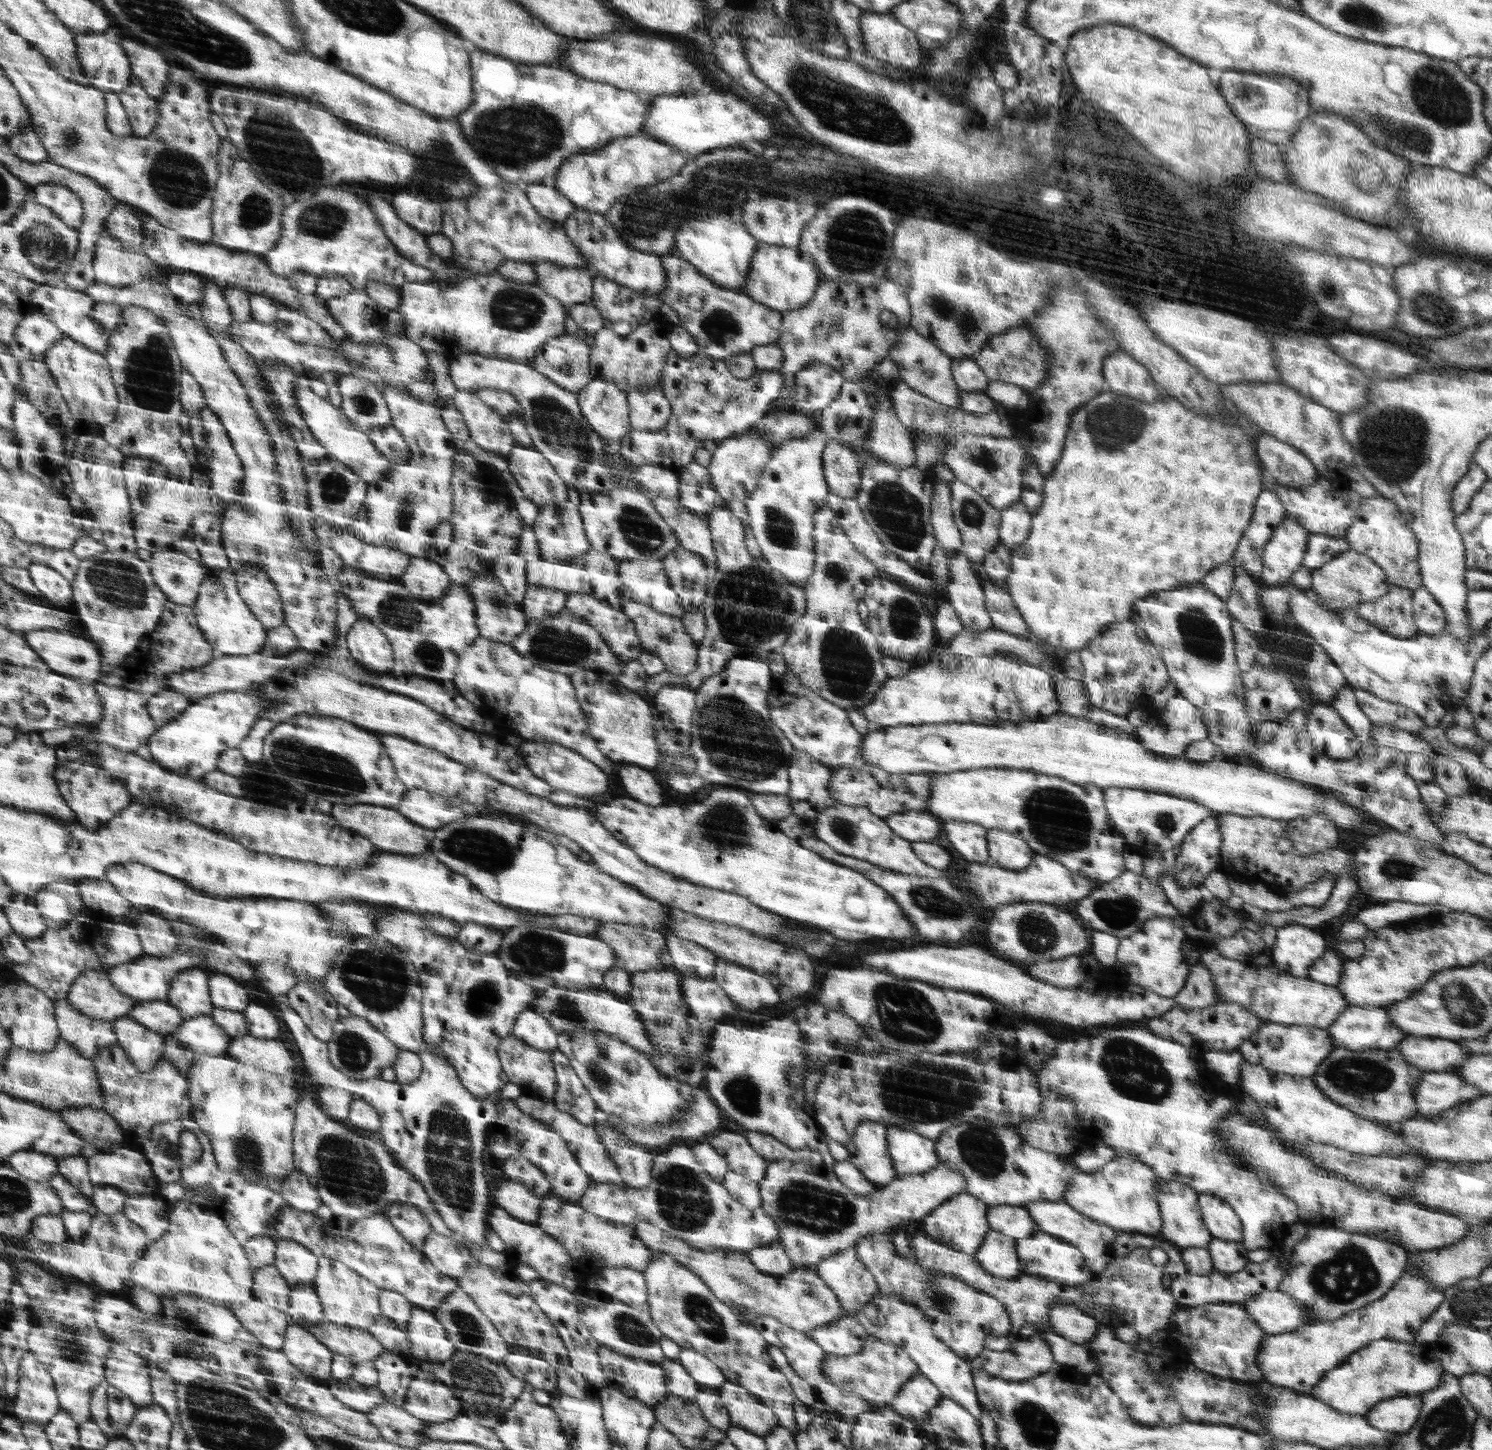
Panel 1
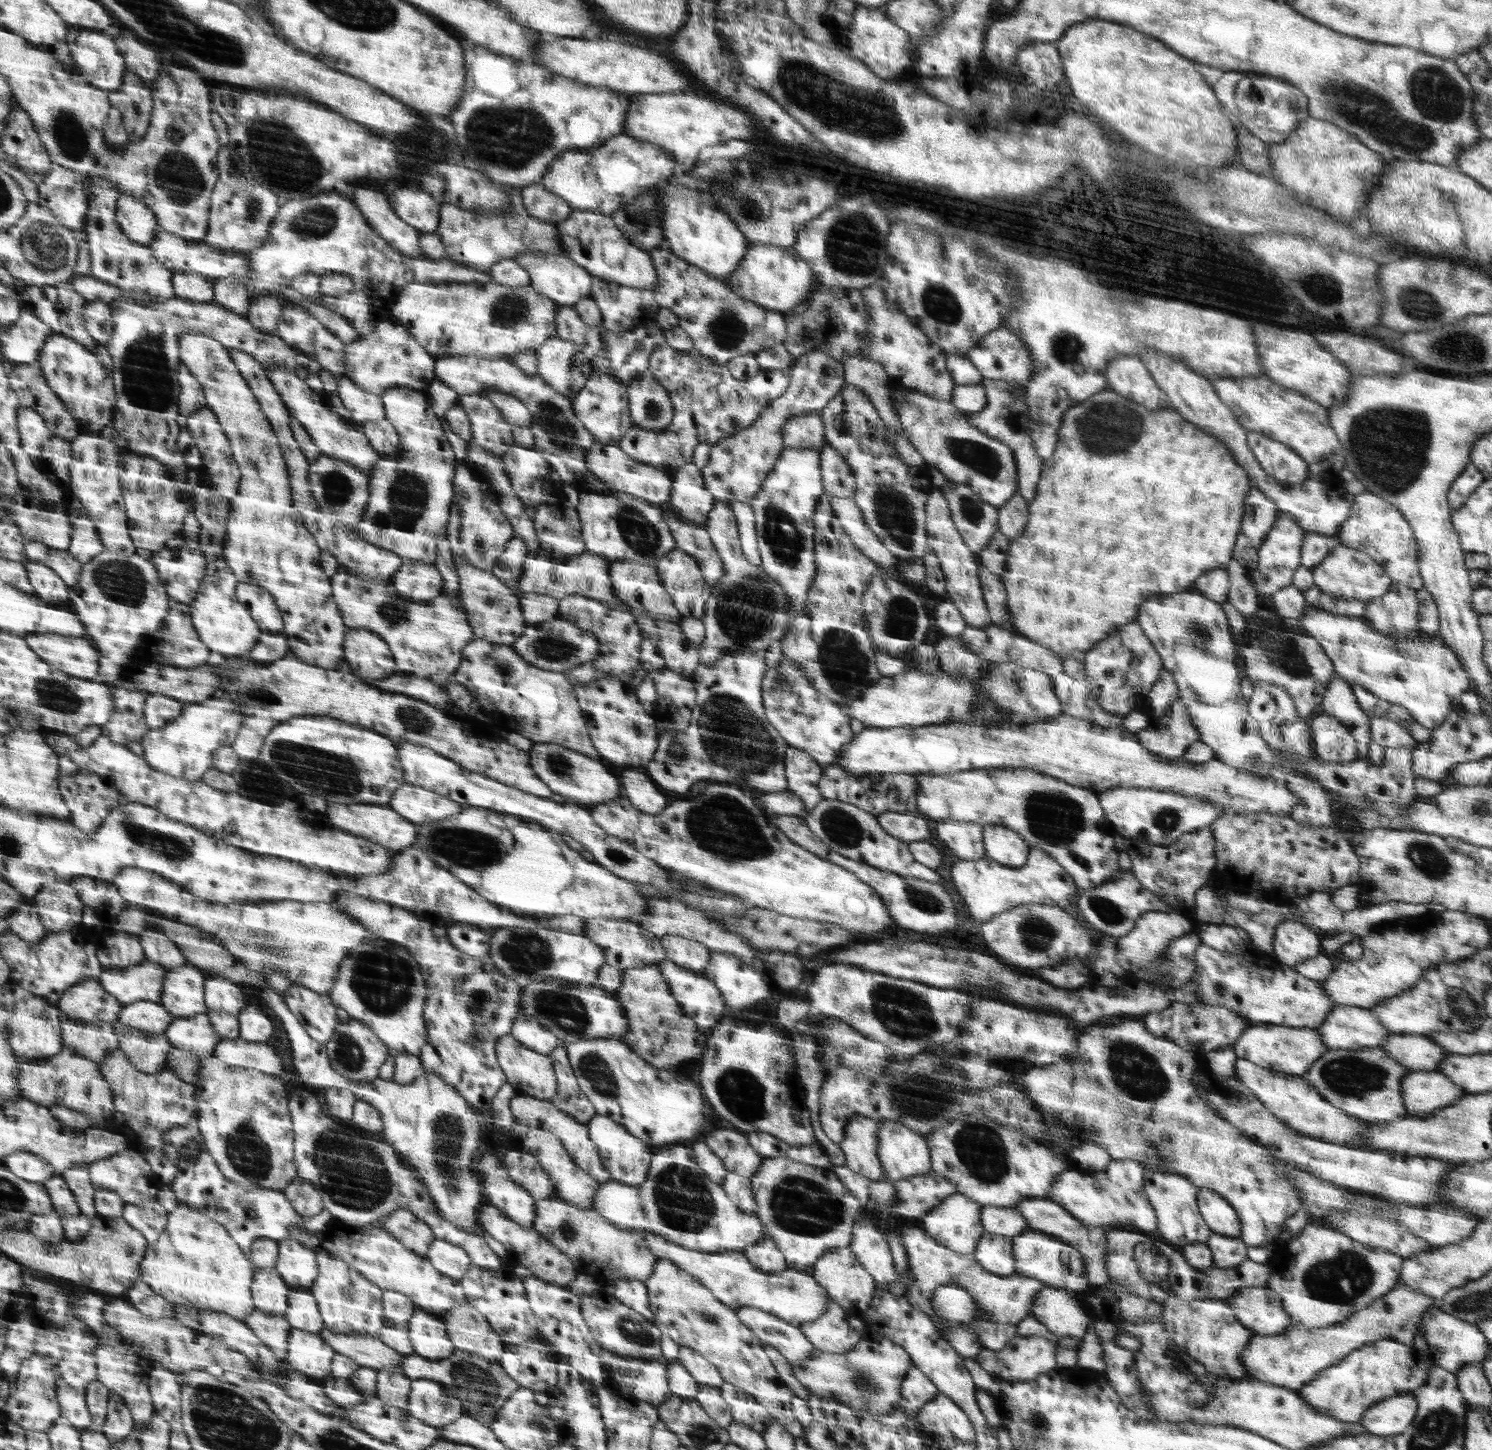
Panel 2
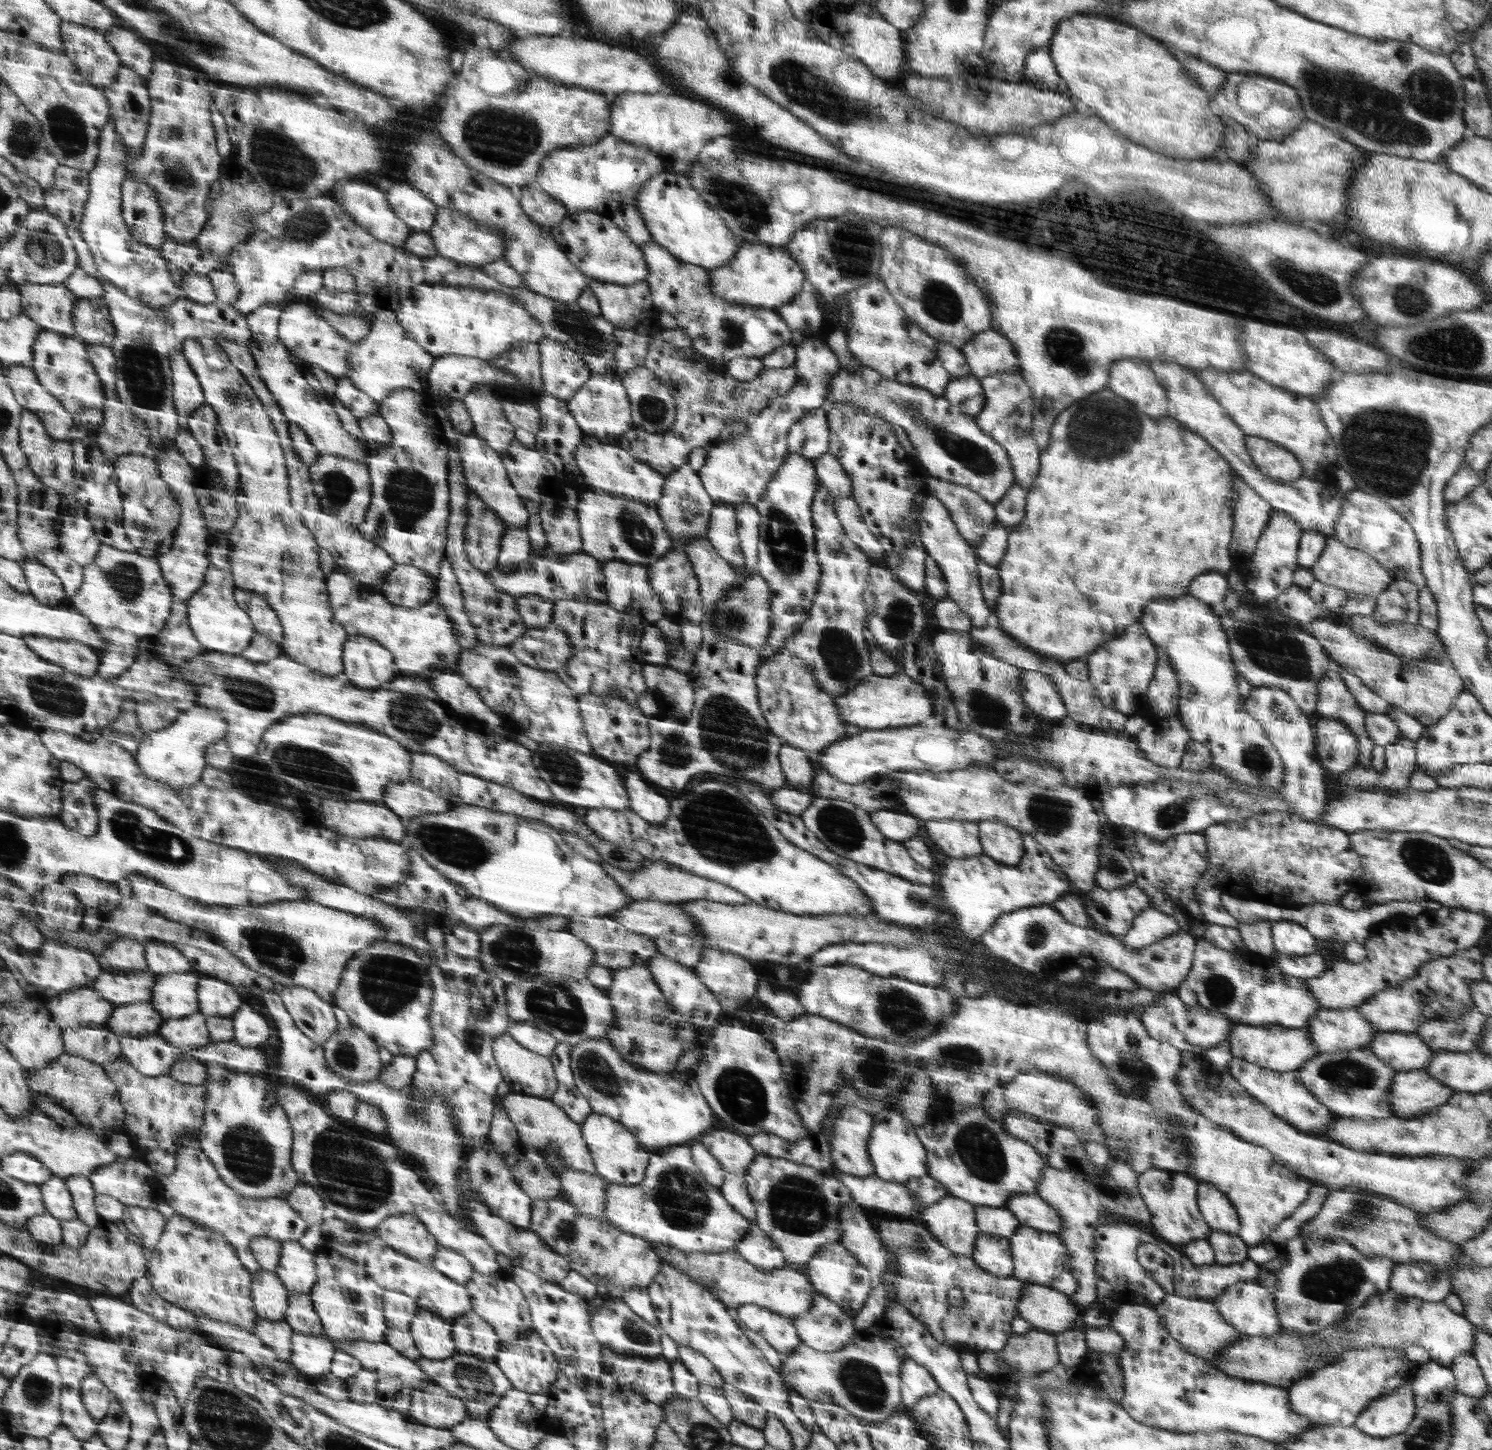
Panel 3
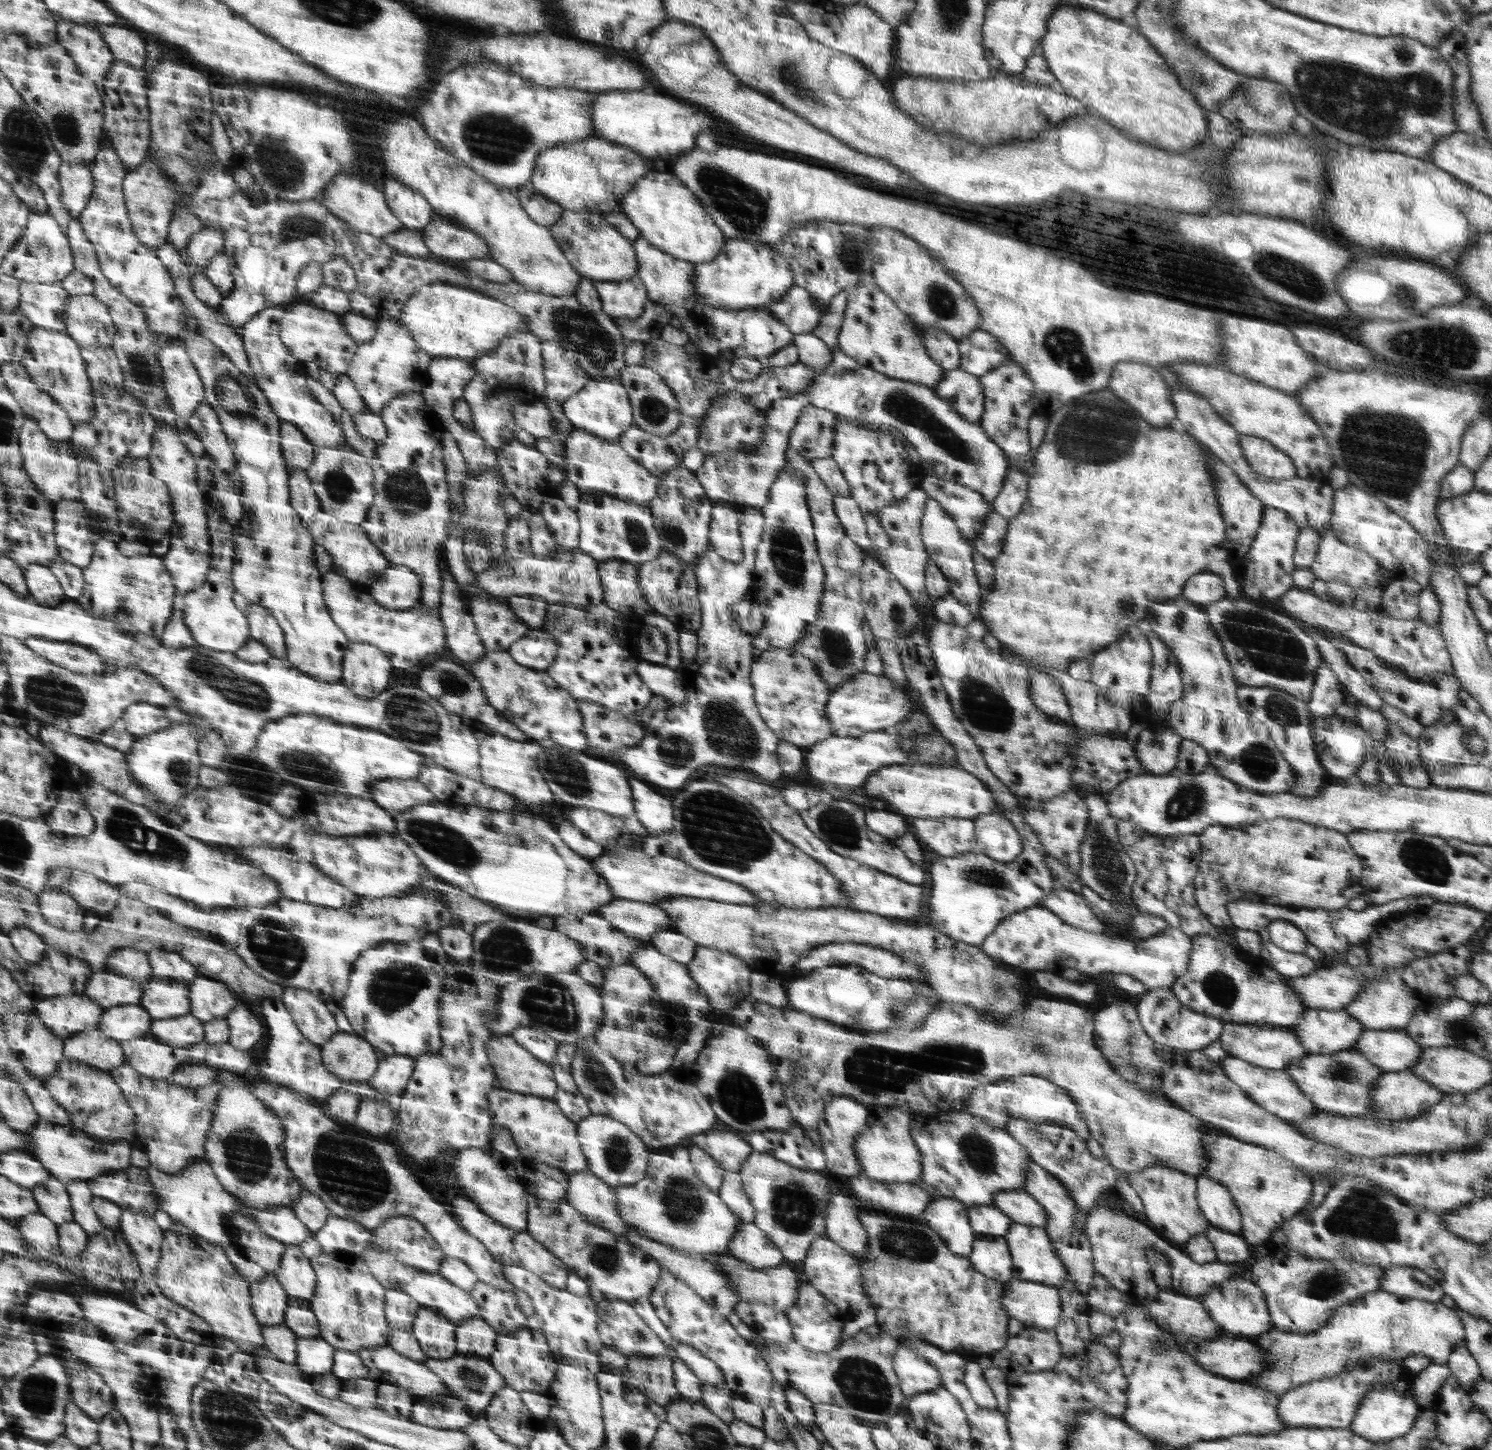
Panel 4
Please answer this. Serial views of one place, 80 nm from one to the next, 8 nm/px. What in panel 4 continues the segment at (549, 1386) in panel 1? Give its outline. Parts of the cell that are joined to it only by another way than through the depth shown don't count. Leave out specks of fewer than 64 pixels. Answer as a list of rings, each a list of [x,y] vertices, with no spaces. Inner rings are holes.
[[[520,1328],[514,1334],[506,1334],[502,1336],[502,1342],[497,1344],[498,1350],[494,1350],[493,1354],[488,1357],[488,1361],[501,1374],[506,1374],[506,1382],[510,1382],[510,1388],[524,1392],[524,1390],[534,1390],[534,1392],[542,1392],[550,1386],[550,1382],[556,1376],[556,1358],[554,1352],[548,1348],[546,1338],[540,1330],[528,1330],[528,1328]]]

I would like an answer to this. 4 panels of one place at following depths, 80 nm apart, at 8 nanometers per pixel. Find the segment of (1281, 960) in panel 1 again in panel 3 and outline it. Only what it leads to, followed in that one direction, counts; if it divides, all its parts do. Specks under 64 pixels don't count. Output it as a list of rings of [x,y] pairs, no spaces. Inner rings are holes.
[[[1275,921],[1271,926],[1274,948],[1286,956],[1297,957],[1316,953],[1316,938],[1304,925],[1292,921]]]

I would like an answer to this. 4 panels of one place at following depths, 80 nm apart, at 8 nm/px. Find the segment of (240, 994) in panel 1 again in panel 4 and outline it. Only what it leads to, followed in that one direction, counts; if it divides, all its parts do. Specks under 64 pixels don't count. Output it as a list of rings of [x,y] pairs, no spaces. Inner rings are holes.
[[[199,976],[192,983],[193,1014],[202,1022],[226,1019],[240,1002],[226,982]]]

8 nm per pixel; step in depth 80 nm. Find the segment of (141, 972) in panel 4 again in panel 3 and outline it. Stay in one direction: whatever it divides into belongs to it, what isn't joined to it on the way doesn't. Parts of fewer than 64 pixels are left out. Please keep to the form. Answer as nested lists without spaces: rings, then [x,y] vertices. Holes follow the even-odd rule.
[[[130,938],[115,940],[107,945],[100,962],[106,971],[130,973],[146,970],[149,968],[147,946]]]

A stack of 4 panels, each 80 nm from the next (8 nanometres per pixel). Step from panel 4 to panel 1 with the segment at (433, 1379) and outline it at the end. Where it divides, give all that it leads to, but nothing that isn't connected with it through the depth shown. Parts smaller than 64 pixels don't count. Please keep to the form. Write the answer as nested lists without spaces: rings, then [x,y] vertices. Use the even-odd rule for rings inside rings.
[[[322,1320],[319,1324],[303,1324],[302,1328],[313,1334],[333,1353],[348,1357],[350,1362],[373,1362],[387,1348],[368,1330],[338,1326]]]

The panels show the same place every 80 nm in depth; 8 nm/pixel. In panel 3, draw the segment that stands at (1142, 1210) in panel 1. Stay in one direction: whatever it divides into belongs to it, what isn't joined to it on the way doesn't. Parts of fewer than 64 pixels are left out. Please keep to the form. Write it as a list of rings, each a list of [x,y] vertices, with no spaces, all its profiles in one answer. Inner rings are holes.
[[[1113,1159],[1107,1164],[1107,1174],[1096,1182],[1087,1182],[1070,1171],[1048,1167],[1037,1184],[1036,1194],[1061,1215],[1063,1225],[1056,1235],[1066,1247],[1067,1266],[1078,1279],[1079,1290],[1071,1298],[1080,1308],[1087,1309],[1094,1305],[1098,1294],[1096,1260],[1093,1254],[1093,1236],[1098,1224],[1106,1218],[1116,1218],[1131,1224],[1151,1224],[1150,1211],[1137,1187],[1138,1175],[1139,1173],[1132,1170],[1126,1162]]]

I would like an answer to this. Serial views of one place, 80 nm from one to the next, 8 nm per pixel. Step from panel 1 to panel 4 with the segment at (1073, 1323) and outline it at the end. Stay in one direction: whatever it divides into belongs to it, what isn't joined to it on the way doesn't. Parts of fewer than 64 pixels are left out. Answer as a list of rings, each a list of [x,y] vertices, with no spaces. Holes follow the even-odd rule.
[[[1014,1278],[1005,1284],[1009,1289],[1002,1301],[1010,1318],[1037,1329],[1054,1329],[1060,1324],[1063,1305],[1056,1287]]]

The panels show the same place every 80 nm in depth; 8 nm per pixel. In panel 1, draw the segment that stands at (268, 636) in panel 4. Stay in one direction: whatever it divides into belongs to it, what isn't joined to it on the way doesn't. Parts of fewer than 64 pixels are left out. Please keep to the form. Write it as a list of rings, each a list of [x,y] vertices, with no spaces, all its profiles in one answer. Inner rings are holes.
[[[232,570],[236,574],[238,591],[242,600],[249,606],[262,626],[269,631],[284,623],[282,601],[274,583],[263,570]]]

